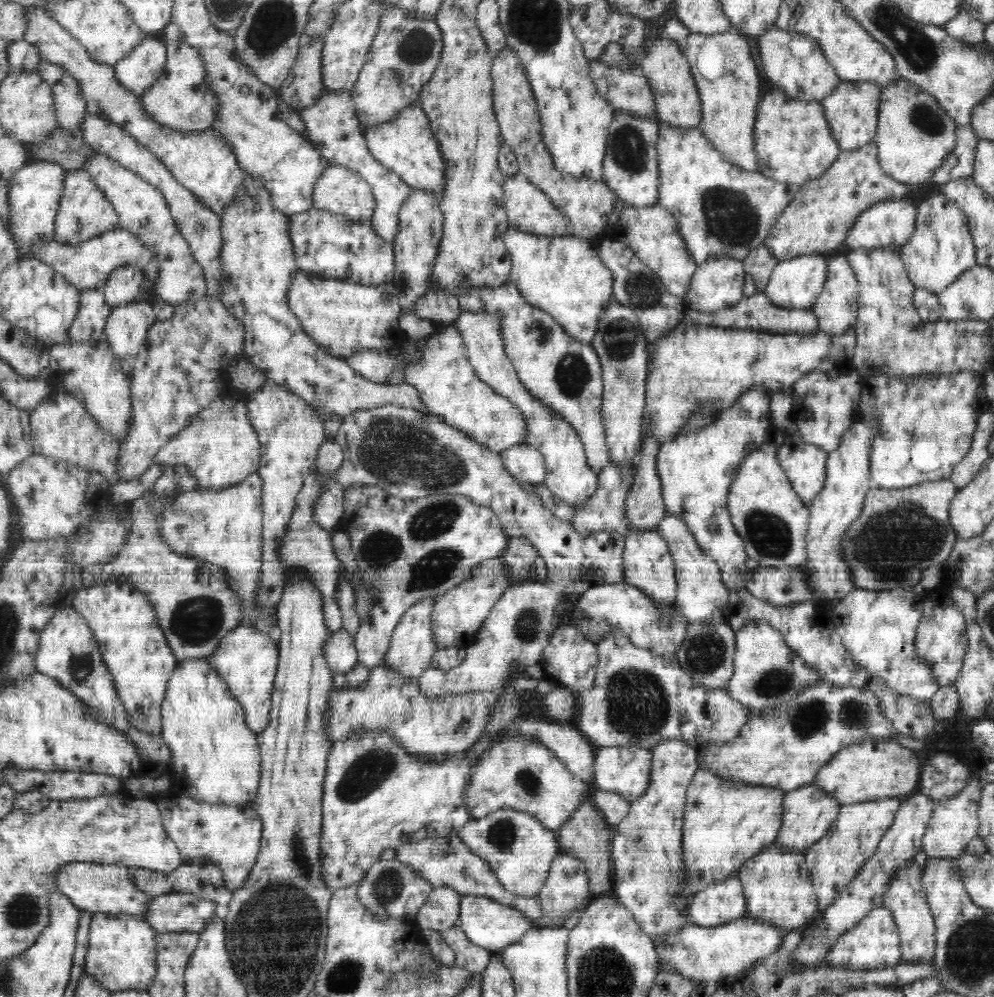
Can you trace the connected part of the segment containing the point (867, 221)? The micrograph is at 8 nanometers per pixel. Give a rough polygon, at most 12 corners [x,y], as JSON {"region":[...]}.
{"region":[[876,202],[846,234],[850,248],[900,251],[917,206]]}

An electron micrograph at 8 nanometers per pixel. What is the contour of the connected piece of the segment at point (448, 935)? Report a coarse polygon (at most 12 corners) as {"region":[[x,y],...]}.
{"region":[[459,920],[442,936],[454,966],[483,973],[495,953],[470,942]]}

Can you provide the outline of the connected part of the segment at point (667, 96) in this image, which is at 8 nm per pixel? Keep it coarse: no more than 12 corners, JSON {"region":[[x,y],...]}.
{"region":[[645,40],[625,58],[611,43],[598,56],[648,79],[656,118],[683,128],[702,120],[690,65],[679,42]]}

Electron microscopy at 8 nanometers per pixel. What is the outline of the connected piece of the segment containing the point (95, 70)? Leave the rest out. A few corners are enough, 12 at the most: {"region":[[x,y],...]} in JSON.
{"region":[[39,5],[22,39],[81,86],[120,125],[221,216],[244,180],[232,147],[160,125],[113,65]]}

